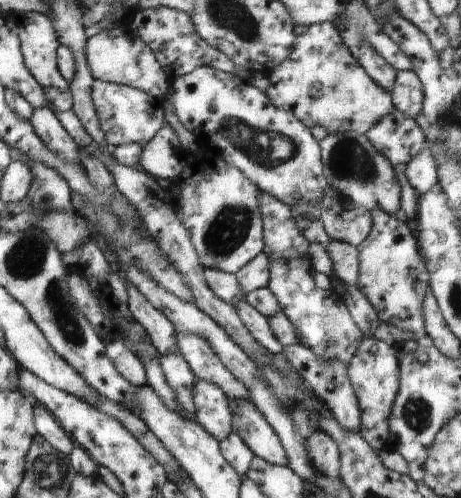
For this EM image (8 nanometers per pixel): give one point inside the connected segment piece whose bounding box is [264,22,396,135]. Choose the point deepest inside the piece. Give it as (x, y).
(321, 82)

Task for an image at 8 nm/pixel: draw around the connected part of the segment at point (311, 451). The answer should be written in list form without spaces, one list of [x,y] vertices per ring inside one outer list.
[[[324,430],[314,431],[305,440],[307,455],[316,472],[326,478],[338,479],[340,476],[339,448],[332,437]]]

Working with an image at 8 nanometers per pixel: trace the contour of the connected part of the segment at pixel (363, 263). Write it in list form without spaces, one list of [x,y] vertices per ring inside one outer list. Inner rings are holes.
[[[372,209],[371,215],[373,225],[370,234],[357,248],[357,287],[374,307],[380,322],[408,330],[420,346],[431,347],[433,342],[425,331],[423,319],[423,302],[429,288],[429,272],[411,228],[394,215],[380,209]]]

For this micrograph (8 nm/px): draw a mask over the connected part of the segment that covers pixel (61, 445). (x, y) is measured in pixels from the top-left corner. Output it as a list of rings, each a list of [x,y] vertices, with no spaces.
[[[33,405],[33,421],[36,423],[37,434],[49,442],[52,448],[68,456],[76,444],[59,422],[42,405]]]

